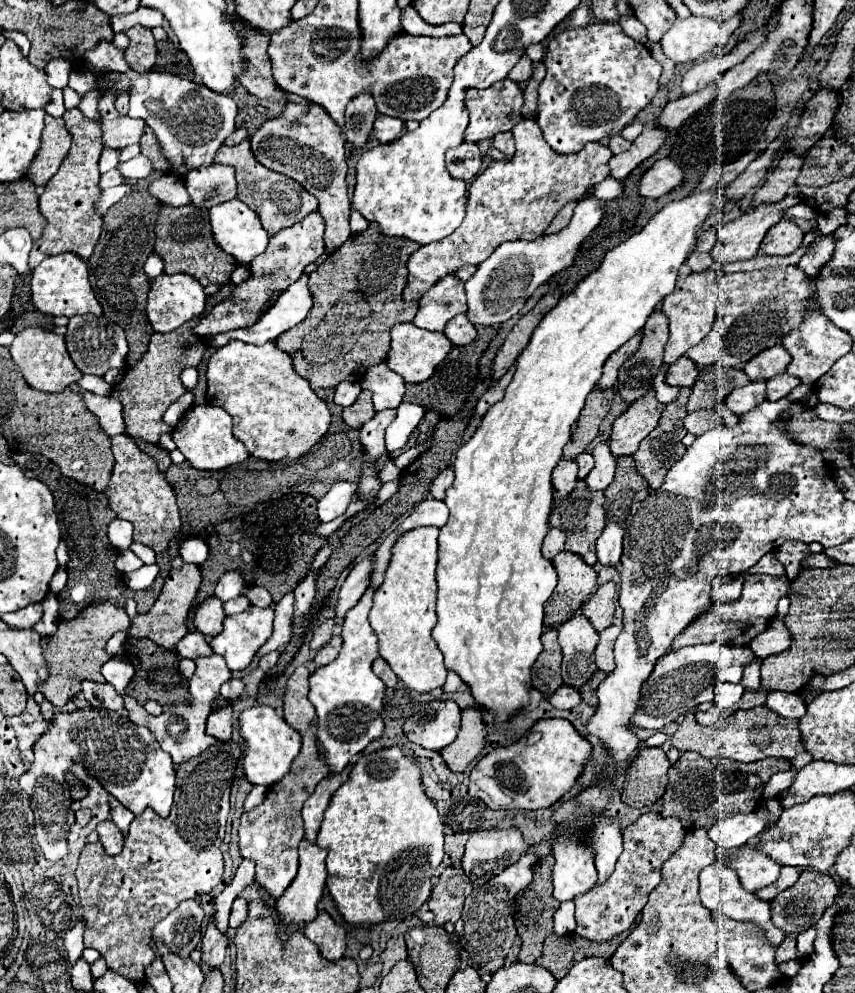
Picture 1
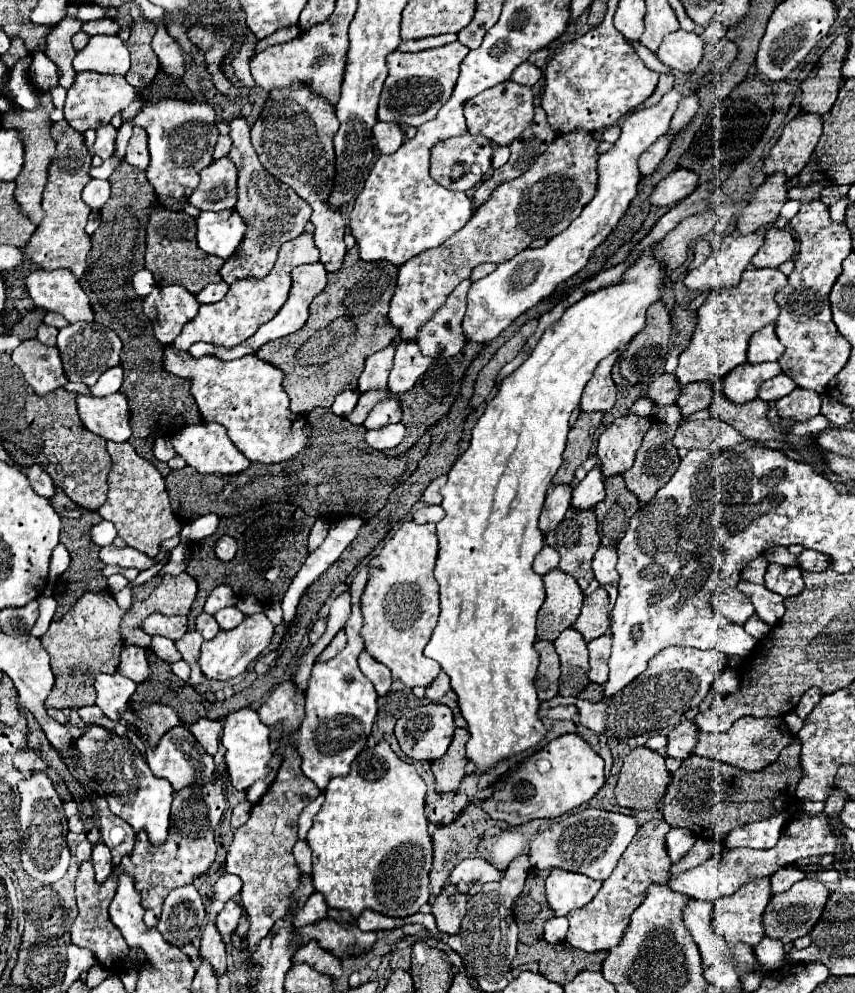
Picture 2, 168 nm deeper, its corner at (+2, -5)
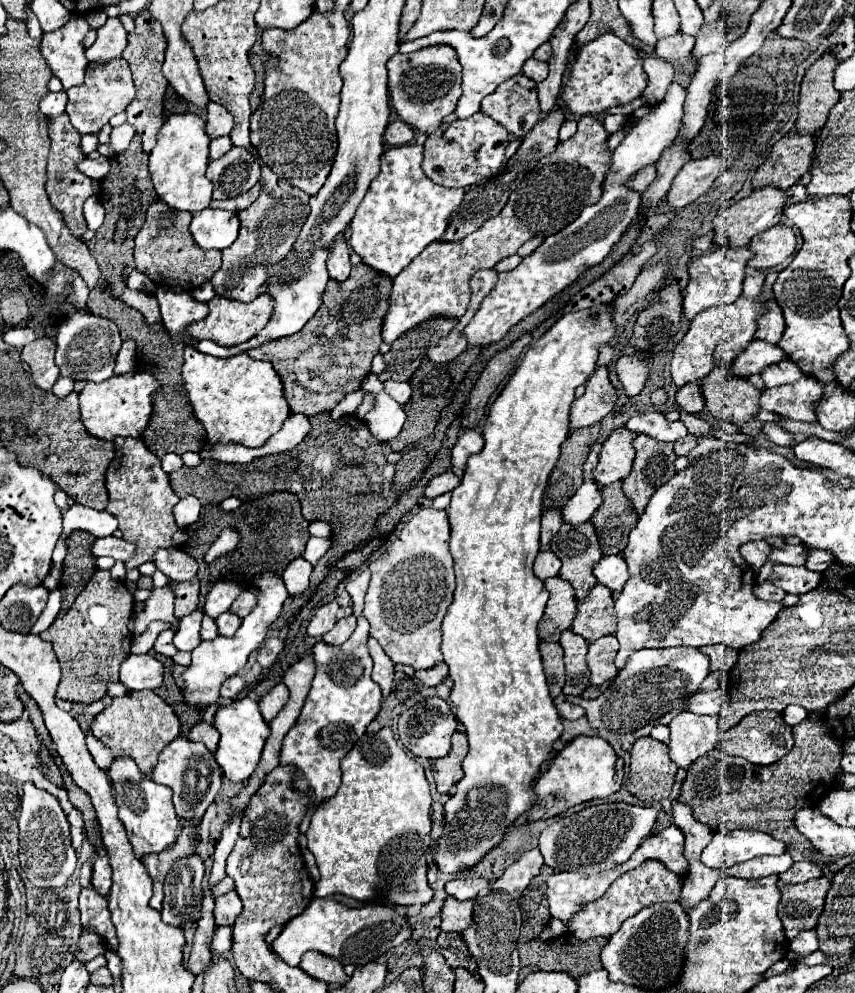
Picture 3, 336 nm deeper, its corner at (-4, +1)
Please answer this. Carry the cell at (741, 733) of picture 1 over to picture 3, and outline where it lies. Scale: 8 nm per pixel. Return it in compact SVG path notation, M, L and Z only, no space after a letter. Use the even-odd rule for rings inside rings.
M770 710L748 714L734 728L722 734L722 752L732 756L742 756L748 762L760 764L760 766L778 762L782 756L786 756L792 750L792 746L794 746L792 728L782 720L780 712L770 712Z

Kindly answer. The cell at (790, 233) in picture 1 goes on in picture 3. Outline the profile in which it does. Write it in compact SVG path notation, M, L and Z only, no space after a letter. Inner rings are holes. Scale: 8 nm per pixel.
M776 224L774 228L754 236L750 240L750 246L754 252L754 258L748 262L748 266L756 270L768 270L794 254L796 236L792 228L784 224Z

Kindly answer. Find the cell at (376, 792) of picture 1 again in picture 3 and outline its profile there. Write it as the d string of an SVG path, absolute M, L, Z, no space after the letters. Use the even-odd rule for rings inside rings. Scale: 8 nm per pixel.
M382 728L376 734L364 734L354 748L344 756L342 764L342 784L334 798L324 802L314 810L310 818L310 828L306 832L308 850L316 858L320 870L320 882L314 894L320 898L332 894L344 894L348 898L370 902L378 896L376 890L386 892L390 904L428 904L432 900L432 890L426 880L428 856L430 856L430 786L424 776L424 768L408 758L408 754L396 744L390 728Z

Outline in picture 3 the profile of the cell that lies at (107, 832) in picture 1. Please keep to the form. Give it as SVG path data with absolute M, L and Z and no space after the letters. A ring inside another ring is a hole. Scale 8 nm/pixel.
M100 856L94 860L94 872L92 872L92 888L100 896L108 896L112 884L112 870L108 864L108 856Z

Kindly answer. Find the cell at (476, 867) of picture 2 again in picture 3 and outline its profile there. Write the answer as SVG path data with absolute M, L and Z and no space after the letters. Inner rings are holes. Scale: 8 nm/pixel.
M468 876L468 878L458 878L452 882L446 882L446 894L454 896L456 900L474 900L478 896L478 892L488 886L490 886L488 880L484 880L484 878L476 880L476 876Z

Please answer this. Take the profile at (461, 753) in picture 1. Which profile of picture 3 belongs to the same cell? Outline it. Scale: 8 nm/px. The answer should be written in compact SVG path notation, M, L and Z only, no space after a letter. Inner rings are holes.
M462 732L452 736L450 752L432 764L432 776L436 780L436 788L440 794L450 792L462 780L462 760L468 752L468 738Z

